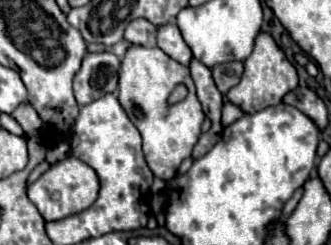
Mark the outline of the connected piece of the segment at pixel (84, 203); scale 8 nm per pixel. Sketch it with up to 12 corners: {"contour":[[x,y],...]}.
{"contour":[[81,159],[51,165],[27,195],[45,221],[89,209],[97,173]]}

